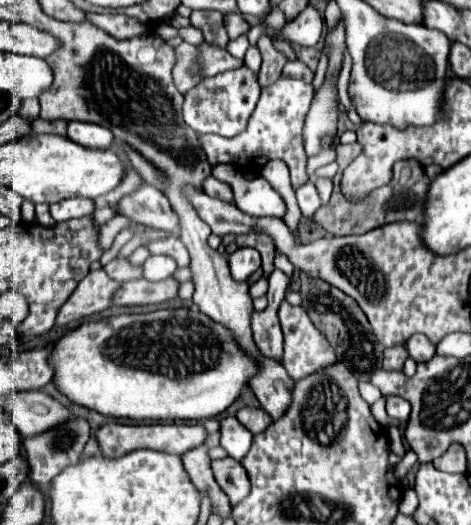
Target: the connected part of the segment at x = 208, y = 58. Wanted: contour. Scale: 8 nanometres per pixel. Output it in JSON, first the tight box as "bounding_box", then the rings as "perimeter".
{"bounding_box":[200,44,244,76],"perimeter":[[[202,44],[200,46],[202,54],[200,54],[200,70],[204,76],[214,76],[218,72],[226,72],[226,70],[236,70],[244,66],[244,60],[230,56],[226,50],[210,46],[210,44]]]}

